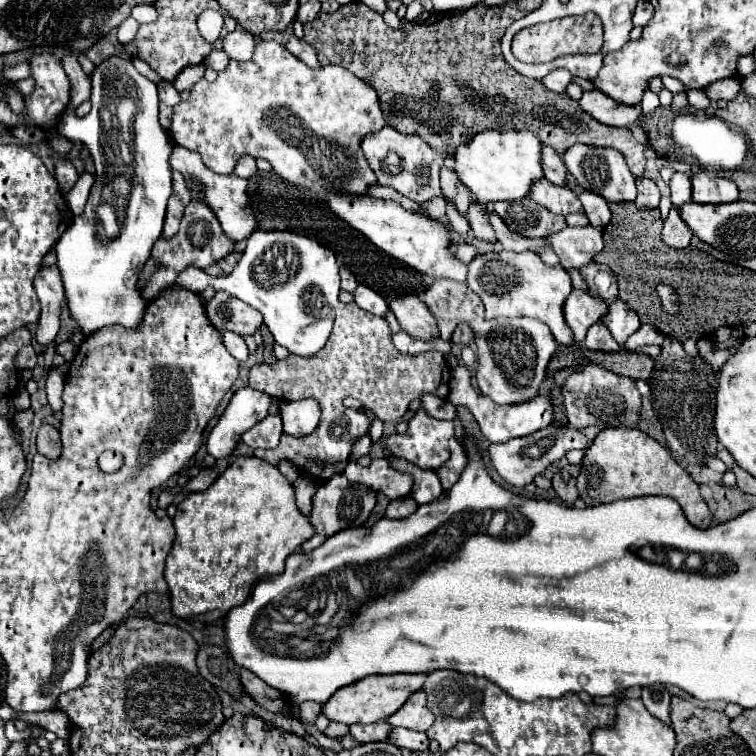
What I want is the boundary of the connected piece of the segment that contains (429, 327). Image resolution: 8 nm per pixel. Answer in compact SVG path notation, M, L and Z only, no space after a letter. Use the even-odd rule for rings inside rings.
M402 296L390 302L390 310L396 314L402 330L420 340L432 340L440 336L436 318L418 296Z

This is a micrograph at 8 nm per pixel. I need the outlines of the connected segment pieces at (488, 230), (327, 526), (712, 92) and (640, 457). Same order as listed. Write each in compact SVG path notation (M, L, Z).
M470 202L470 208L468 208L468 222L470 222L470 228L474 232L474 236L482 238L482 240L488 240L488 242L496 242L496 236L494 236L494 230L488 222L488 208L480 202Z
M334 474L330 480L326 480L314 494L314 502L312 502L312 512L310 512L310 522L312 526L316 528L316 534L302 544L302 550L304 552L310 552L314 548L318 548L320 544L324 544L332 534L340 532L340 530L346 530L346 528L354 528L354 526L362 526L372 508L376 504L376 494L366 488L366 486L360 486L360 484L352 484L346 480L346 476L342 474Z
M726 78L726 80L718 80L714 84L710 84L704 94L716 102L716 100L734 100L740 92L740 82L734 78Z
M606 428L602 430L592 446L586 450L582 460L582 474L578 476L578 492L586 506L598 506L614 502L620 498L636 496L670 496L674 498L690 524L696 528L708 528L712 522L712 512L700 494L700 486L692 476L676 464L668 448L660 446L654 438L640 432L638 428Z

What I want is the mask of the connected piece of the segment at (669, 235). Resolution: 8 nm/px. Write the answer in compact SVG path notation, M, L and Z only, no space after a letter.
M672 206L668 218L664 220L662 240L672 248L686 248L690 244L690 238L692 238L692 230L682 222L680 210Z

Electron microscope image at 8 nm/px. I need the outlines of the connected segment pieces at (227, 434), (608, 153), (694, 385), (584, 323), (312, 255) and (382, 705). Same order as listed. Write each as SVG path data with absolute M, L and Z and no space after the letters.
M238 388L218 424L212 428L212 436L208 436L208 452L216 460L226 458L240 442L240 436L268 414L270 402L272 398L268 394L252 388Z
M576 144L564 154L564 164L582 188L600 194L608 202L632 202L636 198L636 186L634 186L636 178L628 170L622 154L614 148L596 148L596 146Z
M666 338L662 354L656 358L652 380L652 404L662 422L668 448L676 456L684 456L692 464L704 464L706 454L716 454L718 438L714 434L714 398L718 388L718 374L702 358L692 358L684 352L676 338Z
M574 288L564 304L566 322L574 332L576 342L582 342L588 328L606 316L606 302L594 294Z
M284 232L284 244L272 244L270 240L264 246L254 246L254 238L250 236L250 248L244 250L236 270L228 276L215 278L199 268L188 267L178 275L175 284L196 293L203 292L207 287L230 292L260 310L264 324L278 344L288 348L292 354L314 356L322 350L332 332L334 308L338 306L340 292L340 274L336 256L330 248L324 248L316 240Z
M388 674L382 678L362 678L362 682L354 682L354 686L346 686L346 690L338 690L322 706L322 712L328 720L344 722L344 724L374 724L378 720L390 718L416 690L422 688L426 674Z

